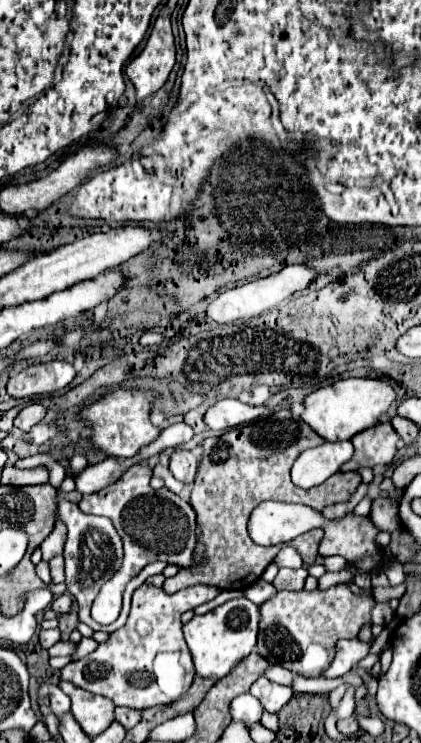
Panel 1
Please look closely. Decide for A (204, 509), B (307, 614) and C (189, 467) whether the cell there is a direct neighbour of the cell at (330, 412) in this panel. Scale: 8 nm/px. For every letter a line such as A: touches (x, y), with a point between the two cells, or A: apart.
A: touches (312, 429)
B: apart
C: apart

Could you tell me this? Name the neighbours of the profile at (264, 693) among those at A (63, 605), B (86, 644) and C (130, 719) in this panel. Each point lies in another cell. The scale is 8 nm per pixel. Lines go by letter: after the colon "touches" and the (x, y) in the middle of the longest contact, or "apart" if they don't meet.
A: apart
B: apart
C: apart

